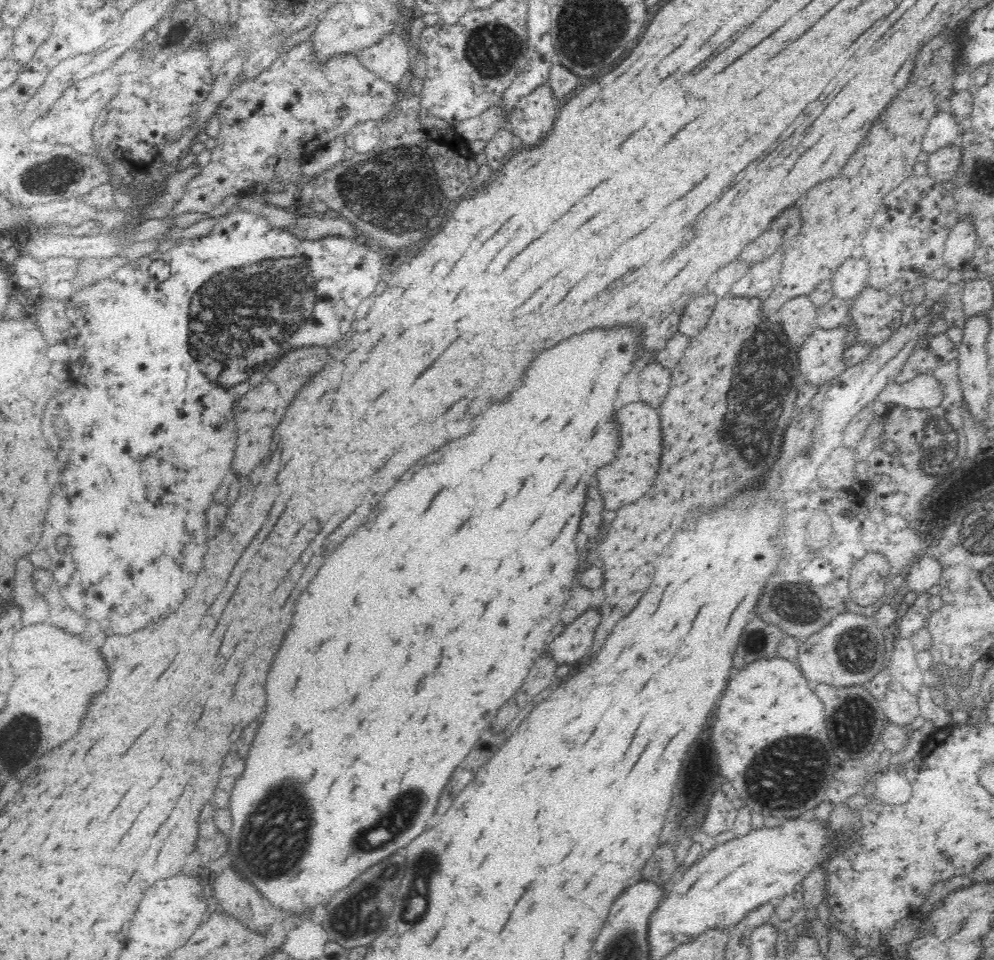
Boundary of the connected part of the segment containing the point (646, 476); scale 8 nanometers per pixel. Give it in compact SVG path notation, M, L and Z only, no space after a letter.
M632 402L616 412L616 422L620 426L618 454L616 454L614 462L602 466L602 470L598 470L598 474L596 474L598 490L604 496L604 508L608 508L608 510L620 508L620 504L622 506L632 504L636 498L640 498L648 492L648 488L652 486L654 476L658 472L660 450L662 450L662 432L660 432L658 410L654 410L642 402Z

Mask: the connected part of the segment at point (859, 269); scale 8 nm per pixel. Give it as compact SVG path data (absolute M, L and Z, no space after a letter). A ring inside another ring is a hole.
M852 256L834 272L834 294L840 298L854 298L865 288L869 274L869 264L862 258Z

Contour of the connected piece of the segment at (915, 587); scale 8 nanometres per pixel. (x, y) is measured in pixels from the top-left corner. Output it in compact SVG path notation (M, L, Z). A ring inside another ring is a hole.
M930 556L918 558L915 563L910 566L910 572L906 574L906 579L900 584L899 591L912 591L919 598L927 597L932 592L937 590L938 582L941 578L942 567L936 559Z

